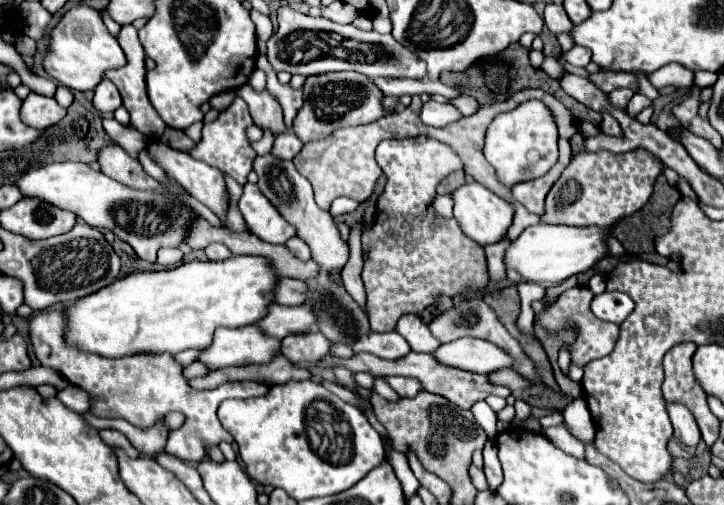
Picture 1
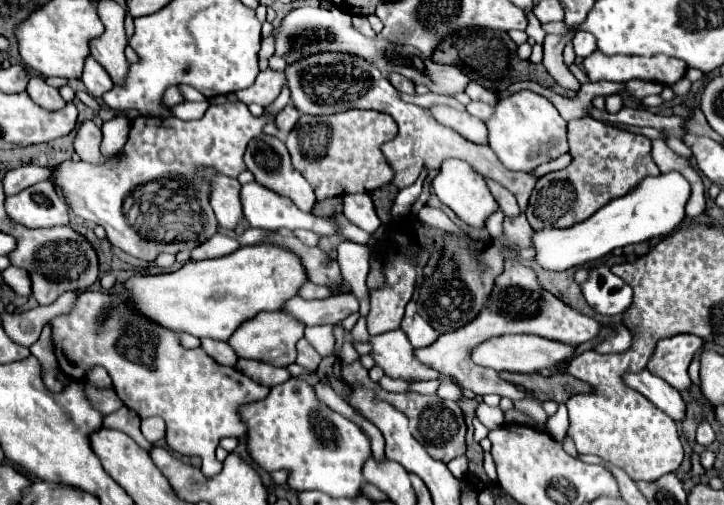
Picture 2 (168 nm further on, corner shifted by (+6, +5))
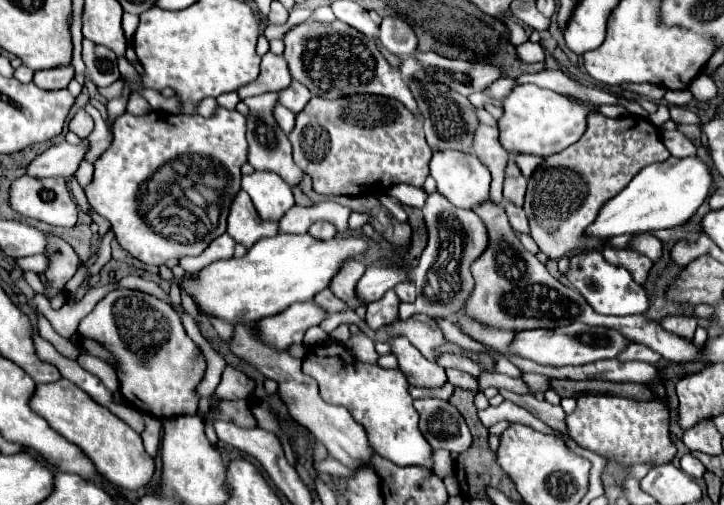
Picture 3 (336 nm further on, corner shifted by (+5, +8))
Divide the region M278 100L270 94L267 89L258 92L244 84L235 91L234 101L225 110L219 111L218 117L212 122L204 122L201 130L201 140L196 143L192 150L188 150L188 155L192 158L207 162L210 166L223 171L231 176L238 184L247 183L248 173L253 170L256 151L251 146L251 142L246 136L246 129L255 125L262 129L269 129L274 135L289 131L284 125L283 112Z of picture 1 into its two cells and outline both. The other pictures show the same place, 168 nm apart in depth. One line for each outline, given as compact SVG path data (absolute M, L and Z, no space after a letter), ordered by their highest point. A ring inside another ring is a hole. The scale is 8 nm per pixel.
M244 84L235 91L235 97L239 97L248 104L249 114L255 126L269 129L274 135L289 131L284 125L283 112L278 100L267 89L258 92Z
M235 97L228 108L219 112L216 120L203 123L201 140L187 153L194 159L207 162L210 166L220 169L224 174L234 178L238 184L245 185L248 173L253 170L254 159L257 155L246 136L246 129L254 125L248 104L241 98Z

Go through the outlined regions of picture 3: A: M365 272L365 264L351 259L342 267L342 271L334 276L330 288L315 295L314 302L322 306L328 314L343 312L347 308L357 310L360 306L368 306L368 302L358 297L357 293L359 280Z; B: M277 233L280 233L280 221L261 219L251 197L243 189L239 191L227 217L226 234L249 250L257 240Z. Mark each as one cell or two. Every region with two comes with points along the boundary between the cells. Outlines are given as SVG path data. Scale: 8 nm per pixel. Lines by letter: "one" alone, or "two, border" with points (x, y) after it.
A: two, border (330, 288), (330, 291), (348, 307)
B: one

